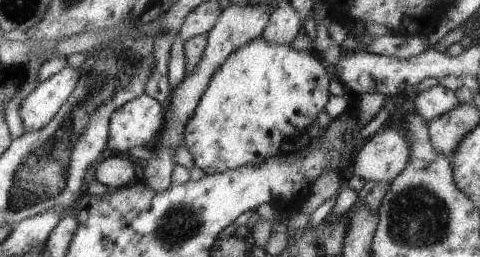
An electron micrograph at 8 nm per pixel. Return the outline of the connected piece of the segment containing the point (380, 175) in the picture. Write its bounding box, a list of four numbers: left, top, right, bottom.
[353,128,410,184]

